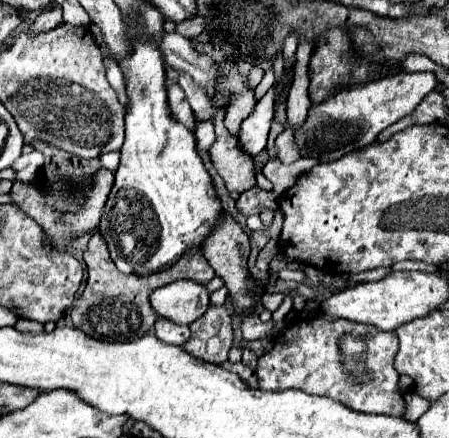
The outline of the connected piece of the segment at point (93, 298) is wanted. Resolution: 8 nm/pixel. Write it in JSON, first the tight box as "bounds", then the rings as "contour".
{"bounds":[71,233,215,341],"contour":[[[95,233],[91,237],[83,257],[85,257],[85,263],[89,269],[89,279],[87,279],[85,291],[71,307],[71,321],[77,329],[81,329],[87,335],[101,339],[101,341],[133,341],[133,339],[143,337],[155,325],[155,319],[157,319],[149,305],[149,295],[157,287],[163,287],[177,279],[193,279],[197,283],[209,283],[215,277],[215,271],[209,267],[209,263],[203,259],[201,253],[185,255],[171,269],[153,273],[145,279],[127,277],[111,263],[107,245],[99,233]]]}

